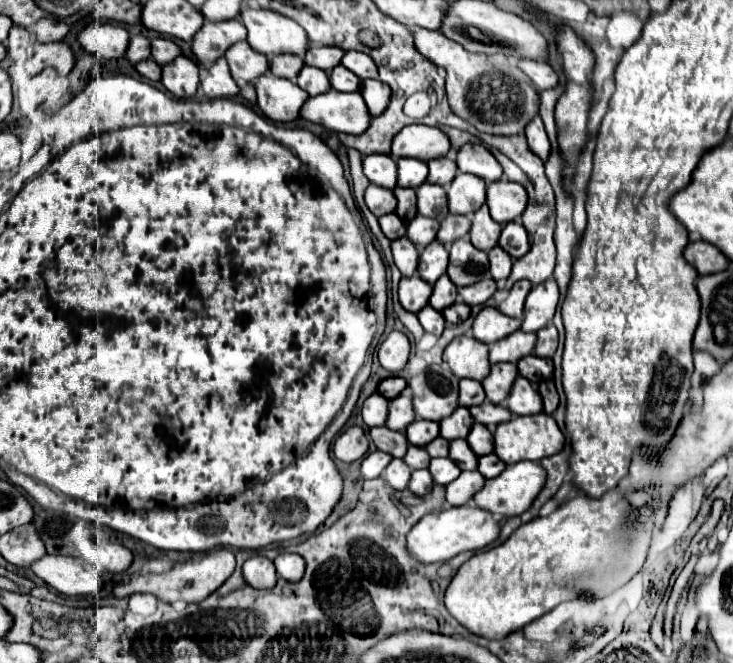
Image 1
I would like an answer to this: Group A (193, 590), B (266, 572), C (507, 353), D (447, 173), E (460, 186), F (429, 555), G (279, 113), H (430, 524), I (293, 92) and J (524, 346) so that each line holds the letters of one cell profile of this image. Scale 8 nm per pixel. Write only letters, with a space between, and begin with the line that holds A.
A
B
C J
D
E
F H
G I

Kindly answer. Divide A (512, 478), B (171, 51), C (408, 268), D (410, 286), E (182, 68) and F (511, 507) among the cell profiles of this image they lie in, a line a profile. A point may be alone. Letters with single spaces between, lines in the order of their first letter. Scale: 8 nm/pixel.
A F
B
C
D
E

